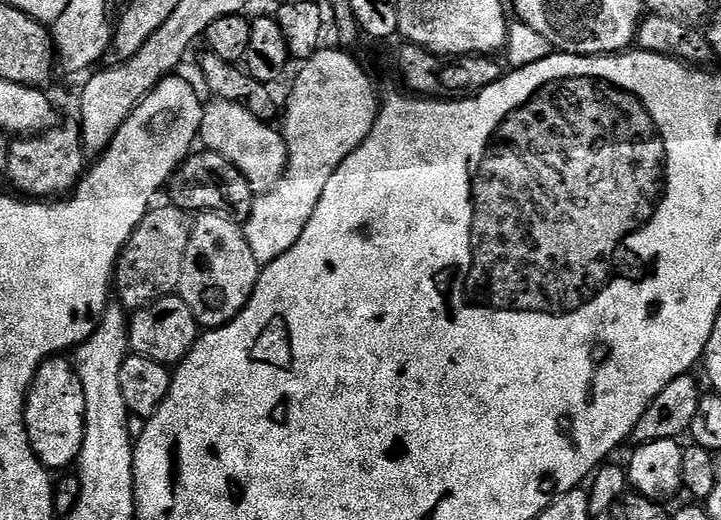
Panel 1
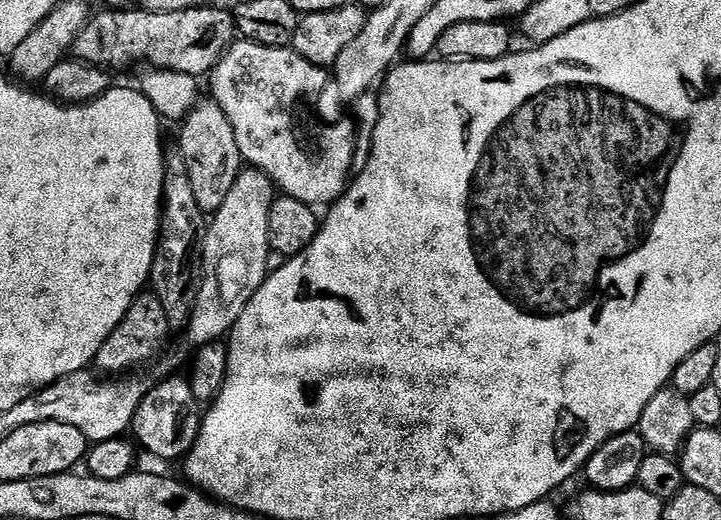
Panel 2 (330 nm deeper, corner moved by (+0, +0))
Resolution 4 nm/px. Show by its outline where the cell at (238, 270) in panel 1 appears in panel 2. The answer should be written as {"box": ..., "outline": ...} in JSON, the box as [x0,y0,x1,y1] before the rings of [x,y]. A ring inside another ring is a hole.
{"box":[178,102,242,214],"outline":[[[214,102],[207,103],[197,103],[191,114],[185,116],[179,125],[178,151],[184,155],[186,168],[190,170],[190,184],[194,186],[194,196],[198,198],[201,212],[214,214],[226,202],[226,196],[242,171],[242,161],[238,138],[234,138],[234,126],[230,126],[230,118],[226,118],[226,114],[222,114]]]}

